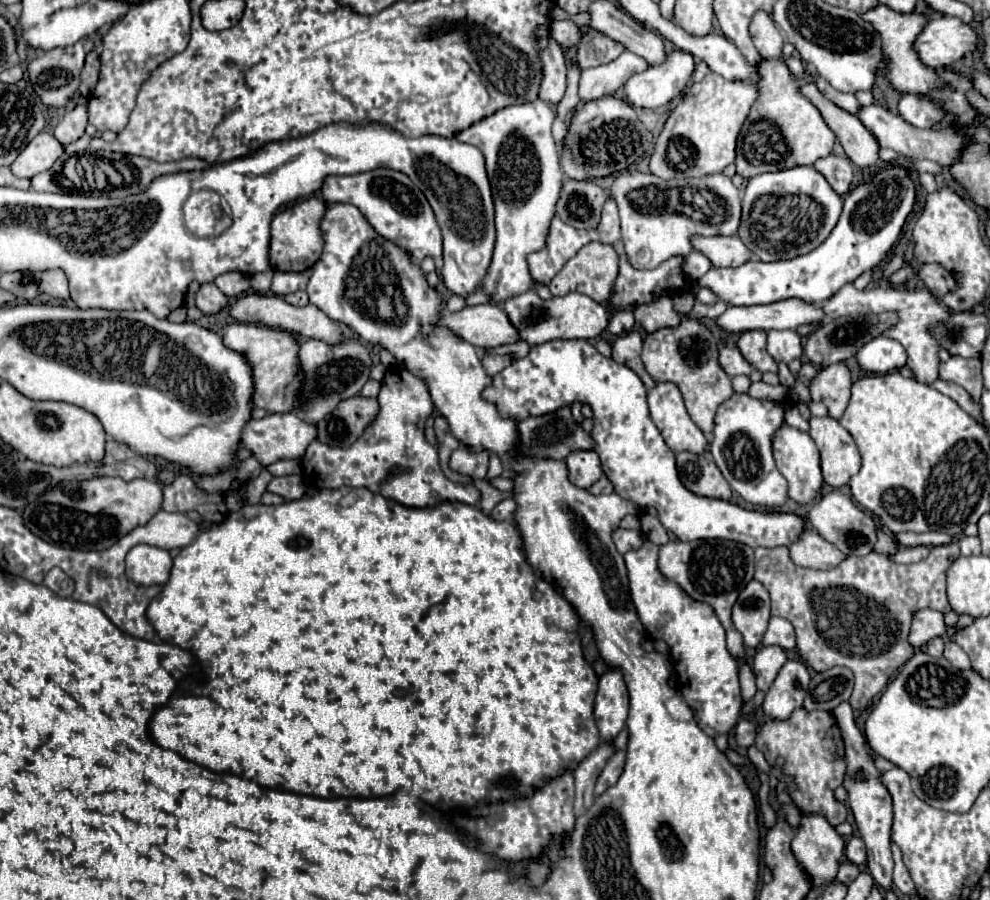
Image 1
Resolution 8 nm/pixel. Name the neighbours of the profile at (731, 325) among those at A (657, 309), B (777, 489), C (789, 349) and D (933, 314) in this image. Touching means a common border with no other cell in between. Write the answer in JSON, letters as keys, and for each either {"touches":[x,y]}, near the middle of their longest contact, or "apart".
{"A":"apart","B":"apart","C":{"touches":[781,329]},"D":{"touches":[822,311]}}

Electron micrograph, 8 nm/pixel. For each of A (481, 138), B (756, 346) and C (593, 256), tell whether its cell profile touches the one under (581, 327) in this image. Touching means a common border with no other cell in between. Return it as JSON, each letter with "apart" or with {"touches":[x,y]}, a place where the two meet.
{"A":{"touches":[519,295]},"B":"apart","C":{"touches":[580,293]}}

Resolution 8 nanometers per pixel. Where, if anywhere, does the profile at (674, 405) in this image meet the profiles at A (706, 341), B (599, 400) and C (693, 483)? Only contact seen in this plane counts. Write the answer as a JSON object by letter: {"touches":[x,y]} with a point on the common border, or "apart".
{"A":{"touches":[684,405]},"B":{"touches":[656,426]},"C":{"touches":[691,452]}}

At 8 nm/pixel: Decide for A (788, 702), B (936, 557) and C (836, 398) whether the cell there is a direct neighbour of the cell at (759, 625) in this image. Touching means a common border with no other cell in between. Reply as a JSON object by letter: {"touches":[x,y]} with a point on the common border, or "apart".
{"A":"apart","B":{"touches":[768,593]},"C":"apart"}

